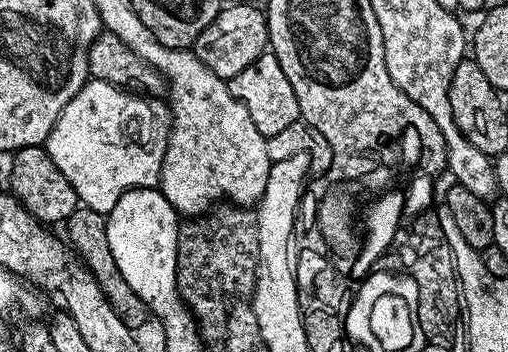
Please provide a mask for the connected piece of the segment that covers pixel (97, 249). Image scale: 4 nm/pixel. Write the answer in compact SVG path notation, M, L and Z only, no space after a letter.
M80 205L79 209L73 211L70 218L67 219L65 229L67 229L68 238L66 241L77 254L79 252L78 257L90 270L95 283L99 285L108 304L117 312L117 316L123 321L125 328L136 332L142 331L142 326L146 324L147 318L149 319L149 311L145 300L141 300L141 296L137 296L137 292L133 292L133 288L129 288L125 276L121 276L121 268L117 268L117 260L113 260L113 252L109 249L107 219L104 214L93 212L87 206Z

